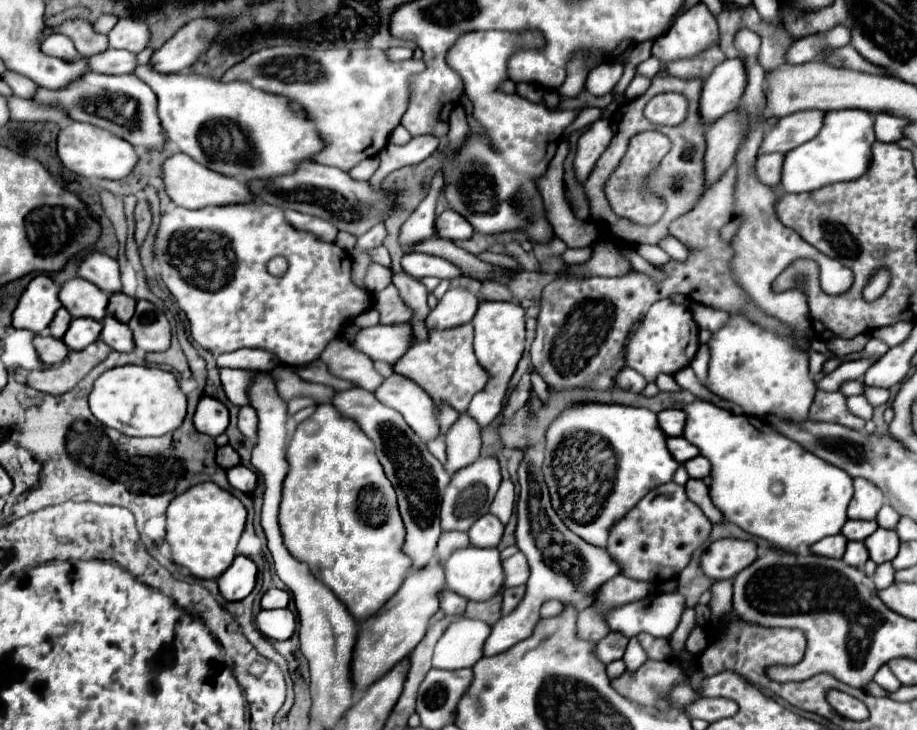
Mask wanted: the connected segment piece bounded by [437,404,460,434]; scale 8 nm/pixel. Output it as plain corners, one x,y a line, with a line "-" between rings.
444,404
440,410
440,414
437,416
440,432
443,434
447,433
449,428
457,421
459,415
453,408

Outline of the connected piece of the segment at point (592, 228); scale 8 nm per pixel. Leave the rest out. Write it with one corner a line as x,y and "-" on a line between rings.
562,140
546,174
536,178
536,188
540,190
540,196
544,200
546,220
550,222
554,234
560,236
568,244
568,248
584,248
596,240
598,226
594,222
576,220
566,202
564,182
562,182
564,174
562,162
566,154
568,154
568,142

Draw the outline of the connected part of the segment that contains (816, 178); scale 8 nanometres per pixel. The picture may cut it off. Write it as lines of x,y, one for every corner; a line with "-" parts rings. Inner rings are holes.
832,110
826,114
824,126
814,140
786,154
780,186
784,192
812,192
816,188
822,188
824,184
856,180
870,166
874,142
874,120
868,110

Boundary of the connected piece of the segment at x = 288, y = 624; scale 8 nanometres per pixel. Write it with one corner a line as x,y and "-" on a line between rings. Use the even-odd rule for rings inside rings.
288,608
262,610
256,616
258,630
272,640
288,640
296,630
296,618

